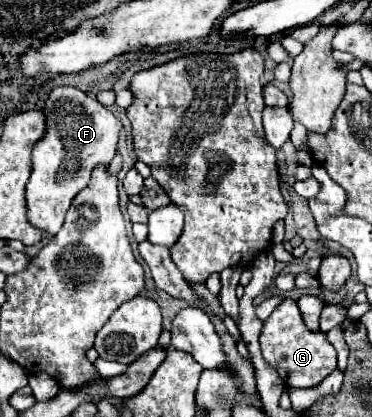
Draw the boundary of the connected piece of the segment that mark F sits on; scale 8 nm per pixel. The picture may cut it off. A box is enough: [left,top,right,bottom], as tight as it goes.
[27,86,121,234]

